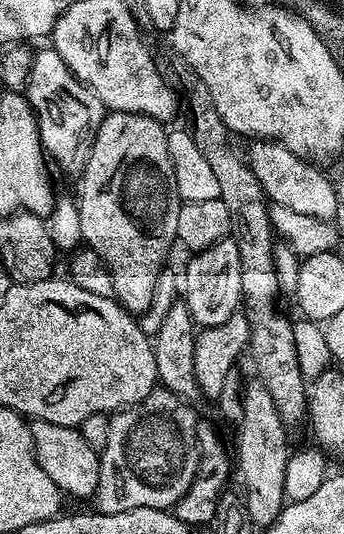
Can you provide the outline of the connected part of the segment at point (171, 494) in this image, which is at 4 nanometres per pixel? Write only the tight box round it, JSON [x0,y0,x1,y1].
[92,386,200,514]

